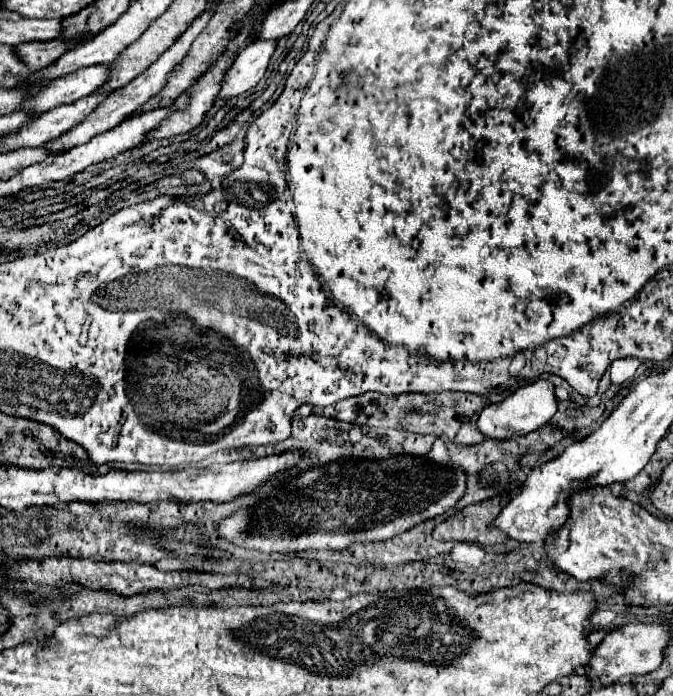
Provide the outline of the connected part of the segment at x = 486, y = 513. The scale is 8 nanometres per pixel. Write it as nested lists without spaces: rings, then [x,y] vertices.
[[[492,496],[484,502],[470,504],[462,510],[458,510],[454,516],[446,518],[444,522],[436,524],[434,538],[436,540],[454,540],[454,542],[478,542],[482,546],[492,546],[504,542],[506,534],[492,528],[490,522],[498,516],[502,510],[502,498]]]

